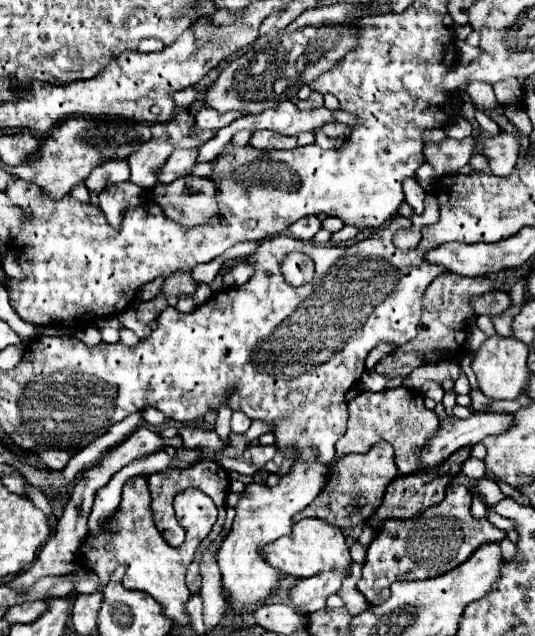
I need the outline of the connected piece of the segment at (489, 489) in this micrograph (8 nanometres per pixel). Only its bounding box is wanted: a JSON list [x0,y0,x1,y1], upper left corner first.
[474,480,507,506]

